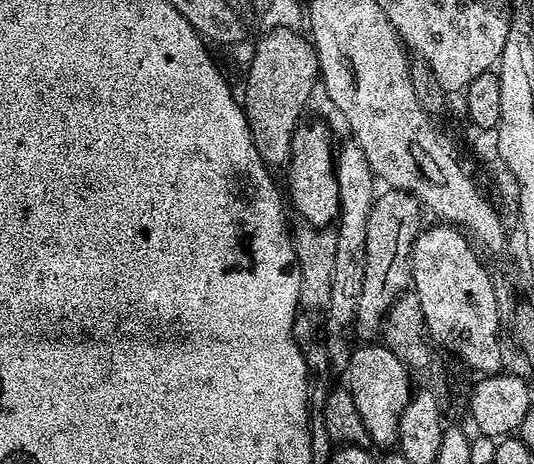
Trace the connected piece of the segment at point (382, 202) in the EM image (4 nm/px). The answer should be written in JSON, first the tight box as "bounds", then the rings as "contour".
{"bounds":[353,188,421,342],"contour":[[[396,188],[380,191],[373,202],[373,210],[369,210],[369,223],[367,223],[365,233],[365,282],[357,298],[353,325],[354,335],[360,341],[375,342],[380,339],[384,316],[387,315],[391,305],[408,291],[411,284],[411,251],[421,231],[419,212],[421,213],[421,205],[416,196],[411,196],[408,192],[402,192]]]}

